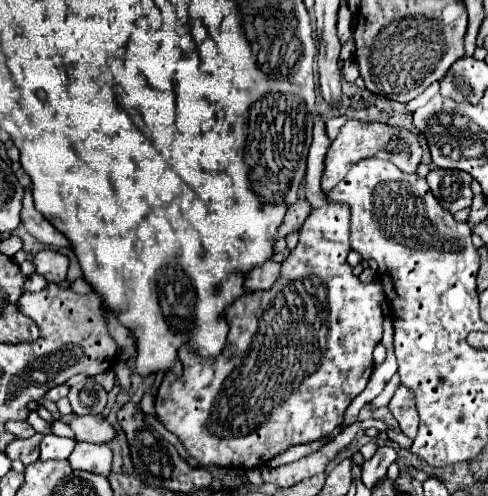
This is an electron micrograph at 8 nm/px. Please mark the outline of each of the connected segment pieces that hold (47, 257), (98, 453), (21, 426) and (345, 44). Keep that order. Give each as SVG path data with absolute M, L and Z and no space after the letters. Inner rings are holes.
M46 249L34 257L34 263L36 263L36 273L46 277L48 283L62 283L66 279L66 273L68 273L66 255L58 253L54 249Z
M78 443L68 457L72 469L92 471L104 477L112 473L112 451L108 445L92 445L92 443Z
M12 421L12 425L8 425L8 431L10 433L16 433L16 437L22 437L22 439L24 437L32 437L36 433L26 421L16 421L16 423Z
M346 3L340 5L340 13L338 13L338 37L342 43L342 59L352 57L356 51L356 47L354 47L354 15Z

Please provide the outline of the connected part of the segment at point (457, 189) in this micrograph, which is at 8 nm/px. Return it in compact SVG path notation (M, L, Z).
M432 169L428 185L434 197L452 213L472 205L472 175L458 169Z

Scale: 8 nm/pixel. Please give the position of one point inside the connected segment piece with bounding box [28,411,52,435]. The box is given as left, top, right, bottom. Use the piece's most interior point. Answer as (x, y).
(35, 420)

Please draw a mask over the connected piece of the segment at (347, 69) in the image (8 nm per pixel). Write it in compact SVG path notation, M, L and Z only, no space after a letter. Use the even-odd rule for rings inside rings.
M346 59L344 61L344 67L342 67L342 73L344 73L344 79L348 81L348 83L354 83L356 79L358 79L358 65L356 65L356 61L354 59Z

